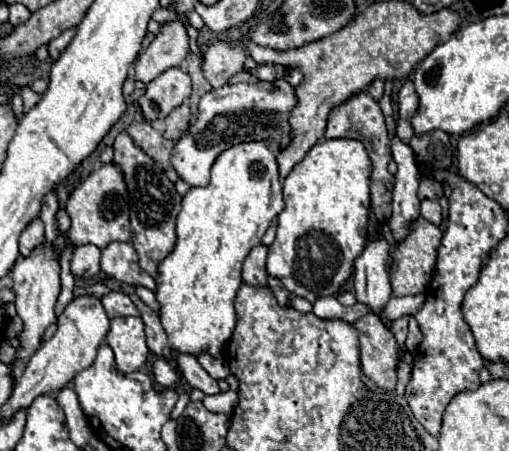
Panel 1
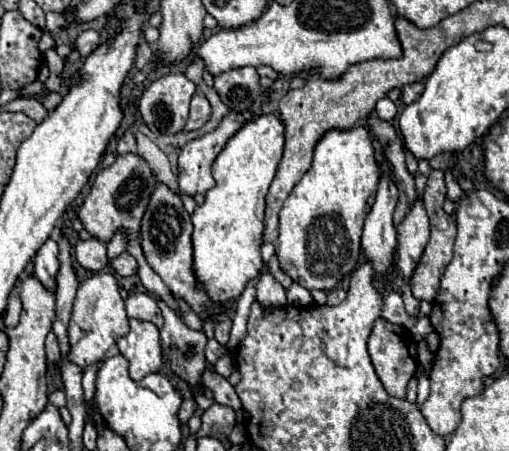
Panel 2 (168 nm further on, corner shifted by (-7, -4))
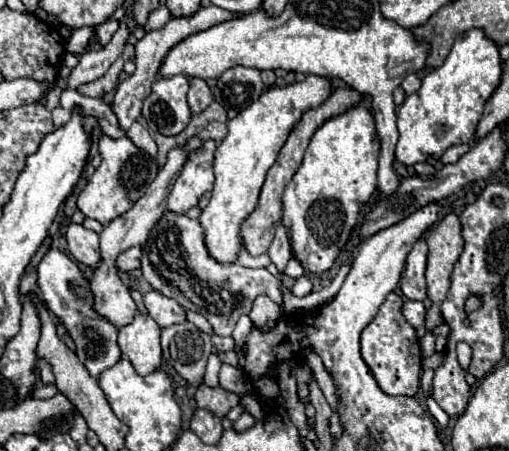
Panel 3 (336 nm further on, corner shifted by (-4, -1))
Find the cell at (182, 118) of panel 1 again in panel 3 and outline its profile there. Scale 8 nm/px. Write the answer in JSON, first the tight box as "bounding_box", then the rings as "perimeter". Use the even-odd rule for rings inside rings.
{"bounding_box":[188,79,212,113],"perimeter":[[[190,79],[190,91],[188,91],[188,103],[194,113],[202,113],[212,103],[212,91],[204,79]]]}

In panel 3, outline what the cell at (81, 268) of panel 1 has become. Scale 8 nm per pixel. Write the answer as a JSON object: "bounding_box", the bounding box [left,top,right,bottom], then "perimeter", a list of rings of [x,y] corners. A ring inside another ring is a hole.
{"bounding_box":[66,223,100,267],"perimeter":[[[70,223],[66,231],[68,251],[78,263],[88,267],[96,267],[100,263],[100,247],[98,247],[98,233],[86,229],[84,225]]]}

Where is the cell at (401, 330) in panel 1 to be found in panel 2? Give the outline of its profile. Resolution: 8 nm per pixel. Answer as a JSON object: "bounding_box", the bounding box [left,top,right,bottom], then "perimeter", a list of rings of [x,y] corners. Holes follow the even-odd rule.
{"bounding_box":[395,174,429,316],"perimeter":[[[415,174],[415,190],[417,200],[403,218],[403,222],[397,226],[397,258],[395,266],[403,272],[405,284],[403,284],[403,298],[405,298],[405,310],[411,316],[419,314],[419,300],[409,294],[409,274],[413,274],[413,266],[417,266],[425,244],[429,240],[429,218],[423,206],[423,190],[425,190],[427,178],[423,174]]]}

